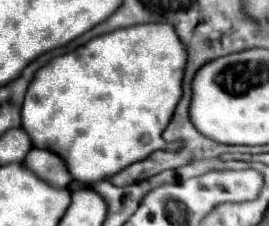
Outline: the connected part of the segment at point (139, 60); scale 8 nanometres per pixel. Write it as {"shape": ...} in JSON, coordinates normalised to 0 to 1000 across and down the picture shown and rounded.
{"shape":[[[524,102],[368,155],[294,217],[190,261],[138,314],[86,456],[86,571],[108,588],[123,650],[227,686],[257,721],[257,765],[286,810],[346,819],[353,801],[398,792],[472,730],[554,695],[576,659],[613,659],[599,588],[680,429],[688,288],[695,217],[680,217],[680,190],[636,111]]]}

